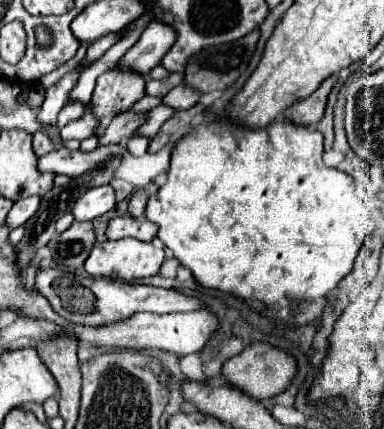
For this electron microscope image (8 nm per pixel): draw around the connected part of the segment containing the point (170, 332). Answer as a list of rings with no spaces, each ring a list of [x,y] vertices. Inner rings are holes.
[[[198,310],[198,312],[186,312],[186,314],[150,314],[150,312],[140,312],[134,314],[130,320],[118,322],[118,324],[108,324],[102,328],[80,328],[78,330],[78,340],[102,344],[102,346],[118,346],[118,348],[154,348],[154,350],[170,350],[178,358],[184,358],[188,354],[200,352],[206,342],[216,334],[220,322],[210,310]]]

